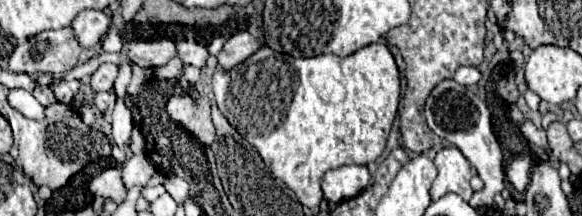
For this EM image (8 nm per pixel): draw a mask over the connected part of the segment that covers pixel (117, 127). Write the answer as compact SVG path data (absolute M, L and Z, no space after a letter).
M120 98L120 100L116 100L114 112L112 112L112 134L114 134L114 140L118 146L130 144L132 128L134 128L134 122L132 122L130 110L126 106L126 100Z

